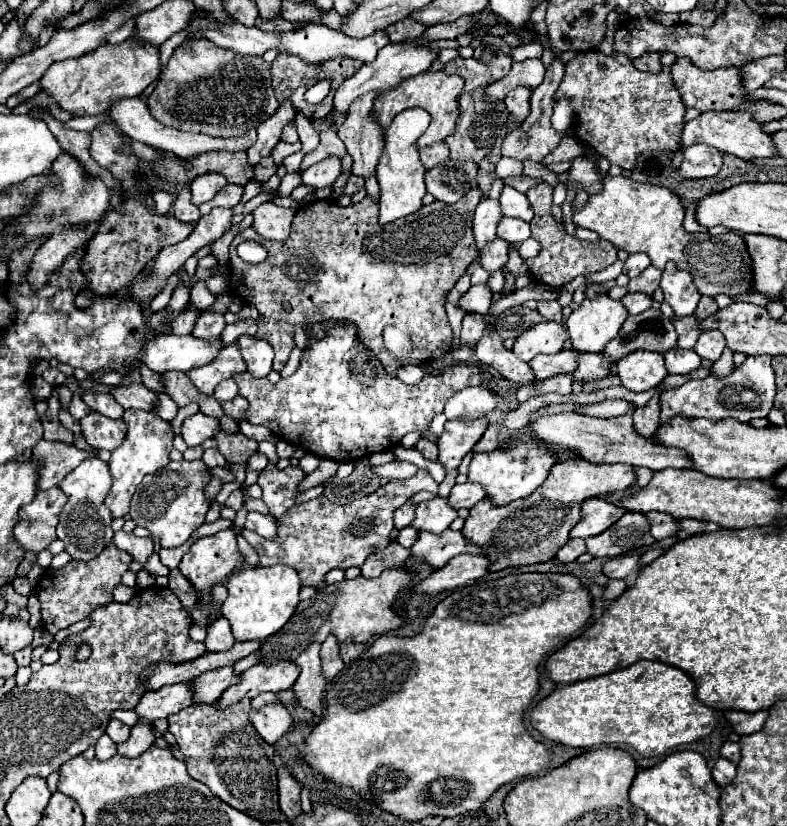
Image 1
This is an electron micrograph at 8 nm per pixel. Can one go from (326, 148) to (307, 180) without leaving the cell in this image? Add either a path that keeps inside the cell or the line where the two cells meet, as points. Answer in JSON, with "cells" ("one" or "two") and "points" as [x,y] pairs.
{"cells":"two","points":[[301,171],[307,170],[310,166],[322,162],[326,158],[336,157],[341,159]]}

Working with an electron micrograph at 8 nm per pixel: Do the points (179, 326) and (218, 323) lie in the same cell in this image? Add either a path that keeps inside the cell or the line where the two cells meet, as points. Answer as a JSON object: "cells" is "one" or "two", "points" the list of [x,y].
{"cells":"two","points":[[191,334],[194,324],[198,319],[199,313],[202,312]]}

